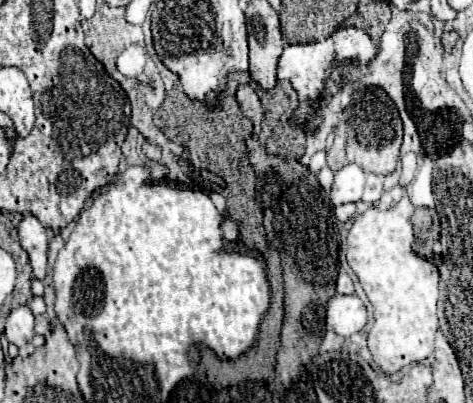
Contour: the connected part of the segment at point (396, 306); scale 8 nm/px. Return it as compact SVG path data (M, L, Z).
M407 196L389 210L369 208L355 216L347 238L347 262L375 310L375 322L369 330L369 350L385 374L395 374L407 364L429 358L435 350L435 332L439 328L439 272L435 264L413 252L415 232L409 220L411 214L413 204Z

